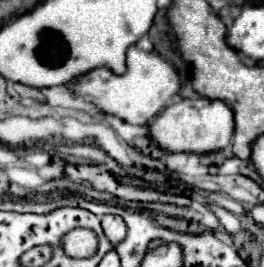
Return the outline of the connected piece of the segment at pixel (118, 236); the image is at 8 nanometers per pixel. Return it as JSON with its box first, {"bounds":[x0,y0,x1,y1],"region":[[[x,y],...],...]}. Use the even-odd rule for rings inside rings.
{"bounds":[102,214,126,246],"region":[[[112,214],[102,216],[102,230],[112,246],[120,244],[126,238],[126,224],[120,216],[112,216]]]}

